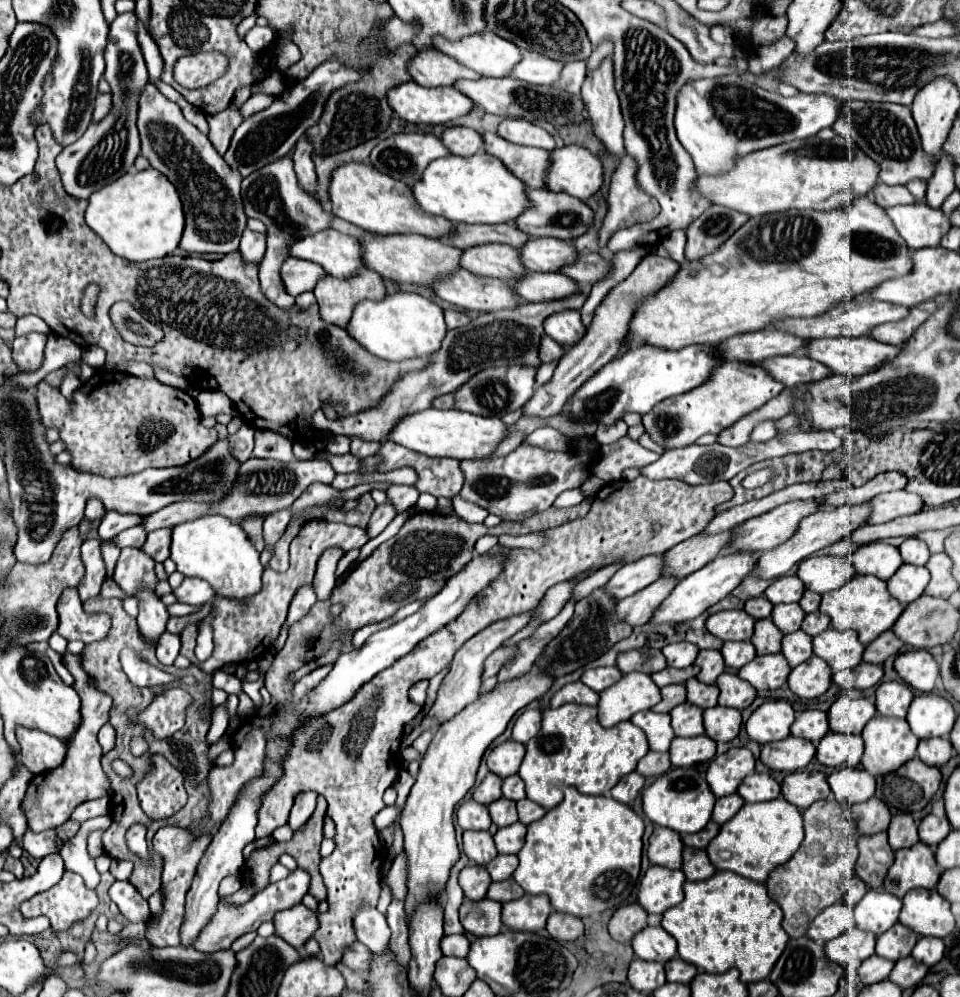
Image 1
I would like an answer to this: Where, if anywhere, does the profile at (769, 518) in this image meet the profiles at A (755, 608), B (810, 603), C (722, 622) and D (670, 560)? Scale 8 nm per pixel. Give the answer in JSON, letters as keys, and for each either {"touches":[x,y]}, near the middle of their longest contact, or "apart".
{"A":"apart","B":"apart","C":"apart","D":{"touches":[731,540]}}

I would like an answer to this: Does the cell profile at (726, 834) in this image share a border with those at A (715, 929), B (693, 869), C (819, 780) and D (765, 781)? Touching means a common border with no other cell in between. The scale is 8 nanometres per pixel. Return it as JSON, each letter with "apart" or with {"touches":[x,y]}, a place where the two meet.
{"A":{"touches":[741,875]},"B":{"touches":[709,860]},"C":{"touches":[791,803]},"D":{"touches":[762,801]}}

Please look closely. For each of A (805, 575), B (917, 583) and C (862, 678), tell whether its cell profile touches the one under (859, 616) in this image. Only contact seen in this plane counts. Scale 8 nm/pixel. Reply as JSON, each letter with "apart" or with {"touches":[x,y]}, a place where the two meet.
{"A":{"touches":[838,587]},"B":{"touches":[893,596]},"C":"apart"}

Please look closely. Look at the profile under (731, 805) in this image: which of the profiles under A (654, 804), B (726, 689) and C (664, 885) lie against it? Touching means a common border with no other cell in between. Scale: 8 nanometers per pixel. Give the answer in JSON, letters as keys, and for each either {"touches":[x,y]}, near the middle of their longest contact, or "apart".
{"A":{"touches":[713,808]},"B":"apart","C":"apart"}

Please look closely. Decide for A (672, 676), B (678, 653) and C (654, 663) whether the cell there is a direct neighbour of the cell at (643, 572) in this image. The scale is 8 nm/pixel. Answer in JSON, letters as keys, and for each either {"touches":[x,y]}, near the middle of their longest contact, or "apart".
{"A":"apart","B":"apart","C":"apart"}

